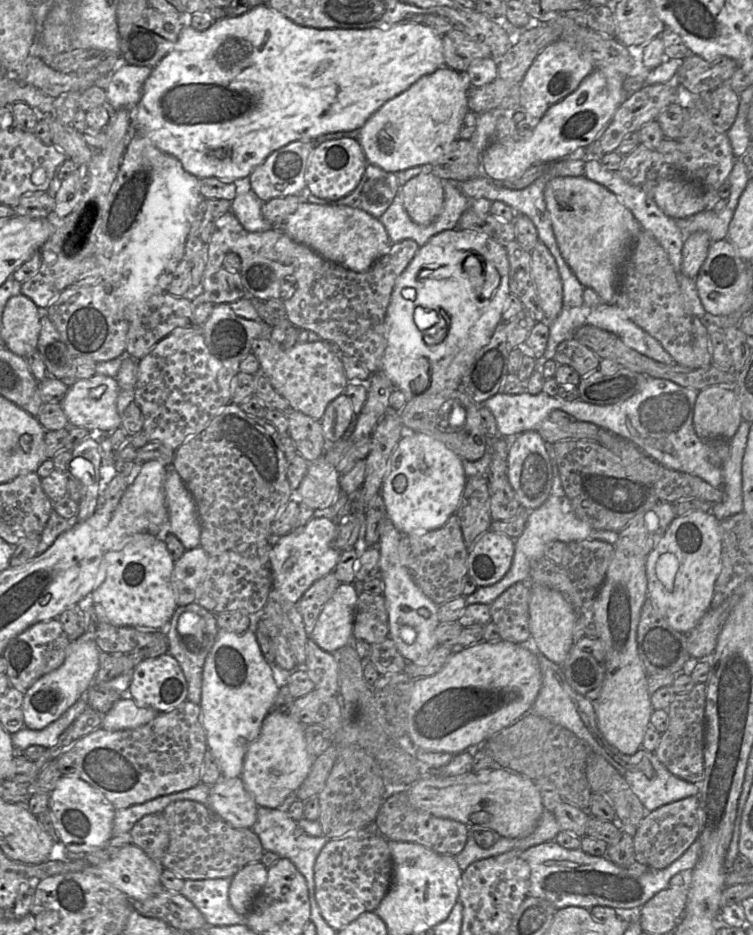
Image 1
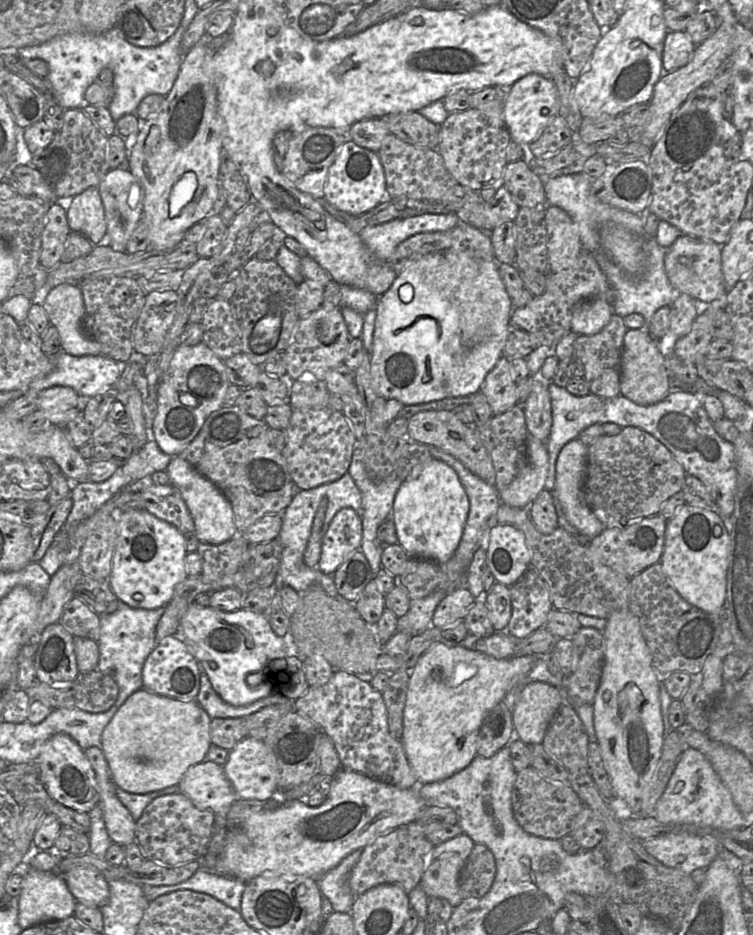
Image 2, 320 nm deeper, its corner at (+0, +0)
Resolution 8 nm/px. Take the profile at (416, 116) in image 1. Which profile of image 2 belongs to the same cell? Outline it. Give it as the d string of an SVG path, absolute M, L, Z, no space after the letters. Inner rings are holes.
M381 118L361 120L348 129L348 137L355 144L376 153L388 134L390 134L389 128Z

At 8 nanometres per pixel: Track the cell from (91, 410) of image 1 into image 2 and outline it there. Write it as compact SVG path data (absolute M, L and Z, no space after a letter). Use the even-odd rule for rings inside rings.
M53 386L38 395L37 409L56 426L65 426L78 414L83 413L84 408L85 399L71 387Z

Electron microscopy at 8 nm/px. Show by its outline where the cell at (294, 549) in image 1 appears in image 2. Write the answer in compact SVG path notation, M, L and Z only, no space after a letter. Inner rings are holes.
M352 508L338 511L323 537L317 568L332 576L350 554L360 549L362 536L361 512Z

